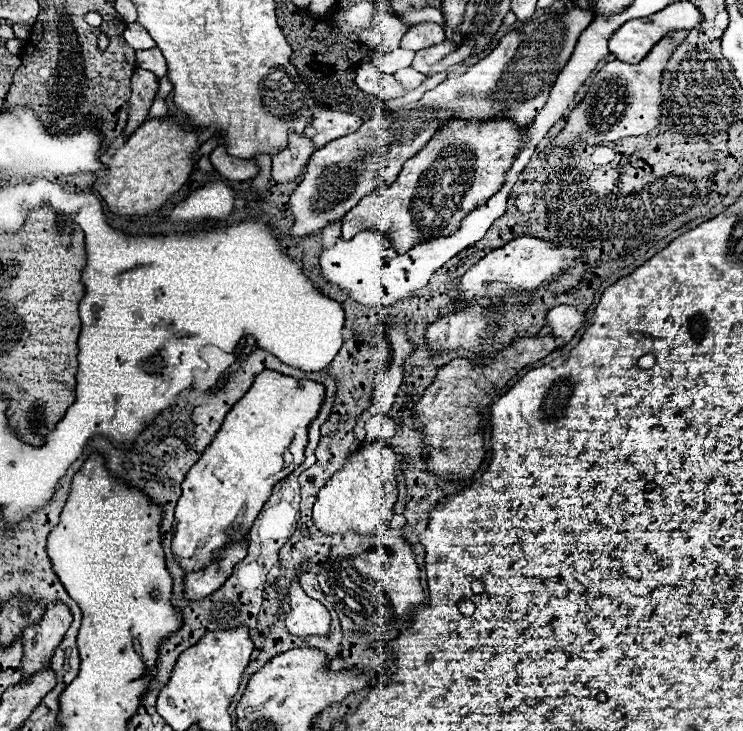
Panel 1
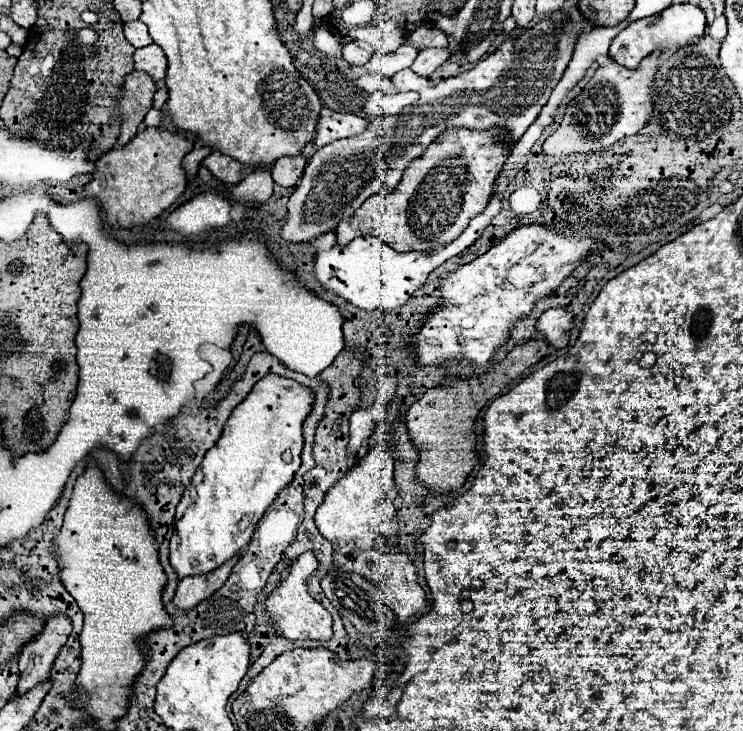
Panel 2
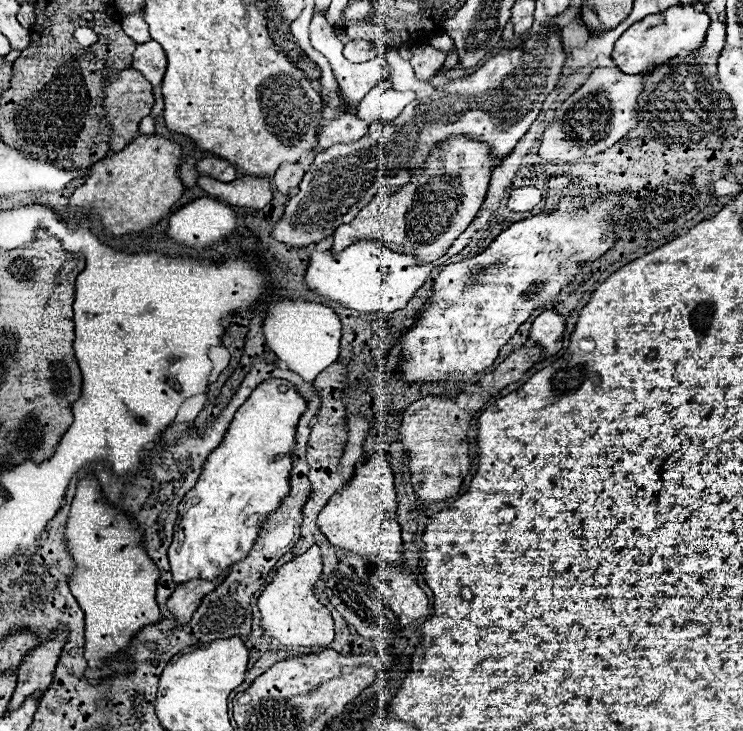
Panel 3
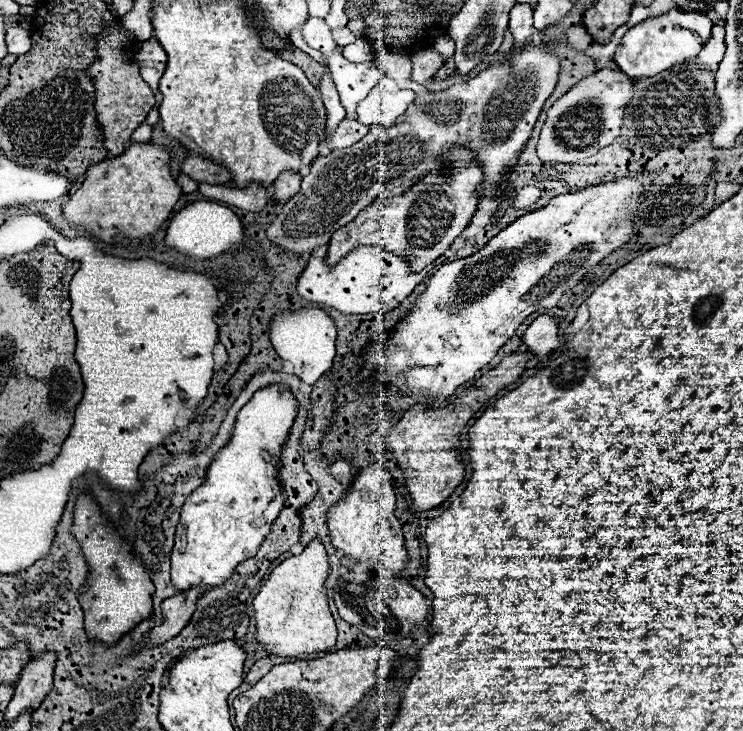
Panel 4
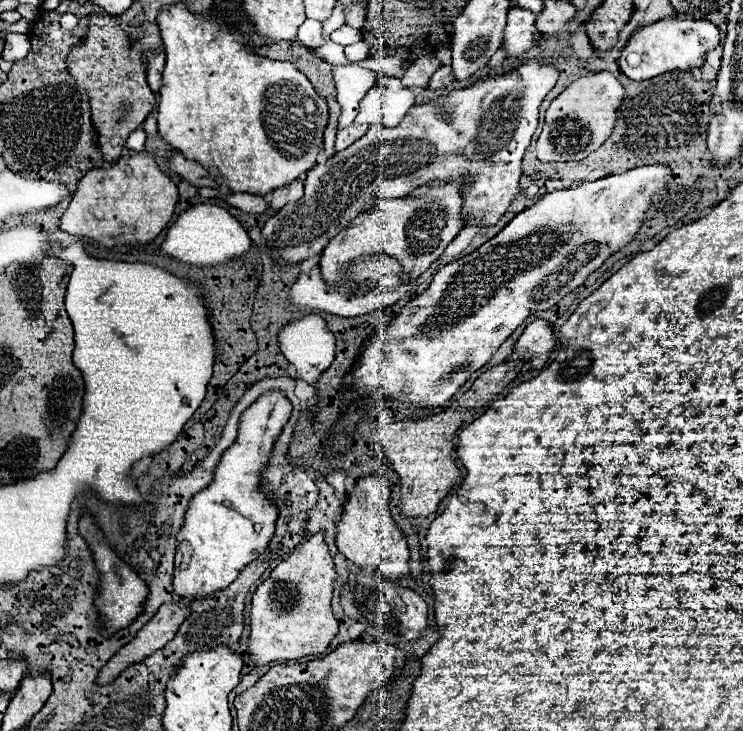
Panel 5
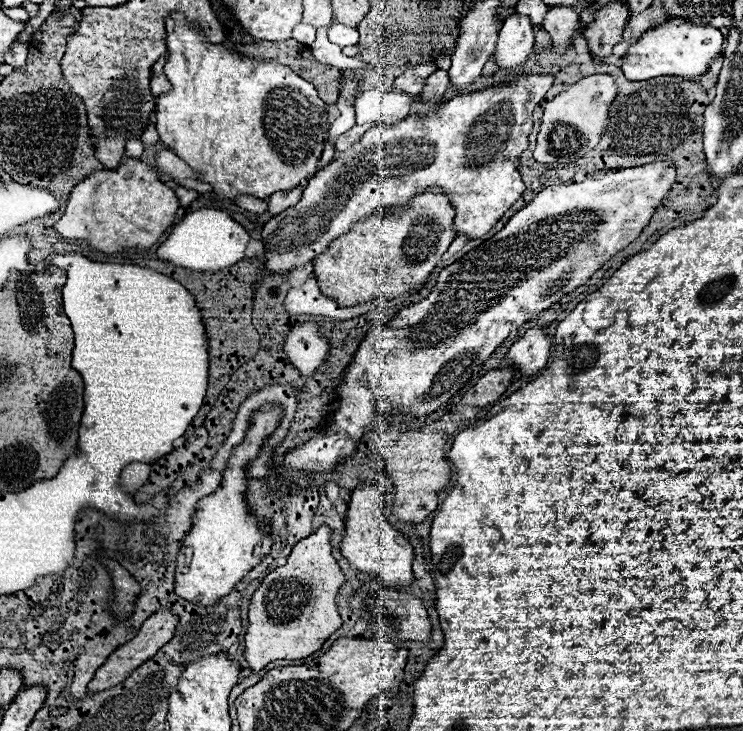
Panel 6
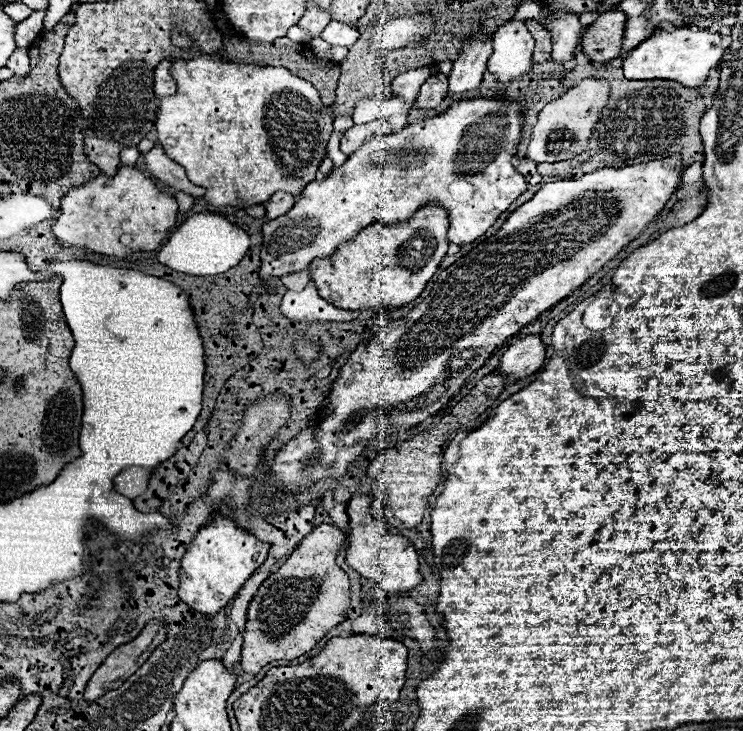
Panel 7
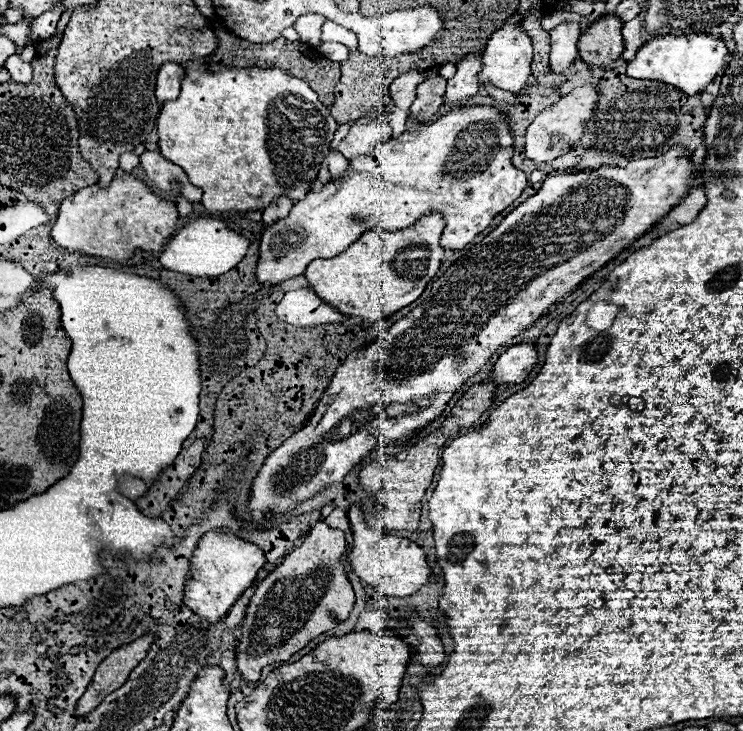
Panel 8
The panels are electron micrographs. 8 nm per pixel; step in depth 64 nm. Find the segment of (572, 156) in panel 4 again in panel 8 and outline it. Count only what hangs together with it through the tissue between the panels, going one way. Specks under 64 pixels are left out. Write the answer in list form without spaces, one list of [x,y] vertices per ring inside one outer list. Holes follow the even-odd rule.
[[[584,84],[580,88],[574,88],[570,94],[562,96],[556,104],[542,110],[526,130],[526,158],[536,162],[550,162],[568,154],[584,136],[586,124],[592,120],[592,114],[596,110],[598,98],[598,88],[592,84]]]

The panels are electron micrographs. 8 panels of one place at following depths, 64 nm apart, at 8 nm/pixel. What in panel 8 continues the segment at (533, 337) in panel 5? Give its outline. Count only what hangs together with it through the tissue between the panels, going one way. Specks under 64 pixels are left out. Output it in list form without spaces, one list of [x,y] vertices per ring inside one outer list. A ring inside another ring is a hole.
[[[520,342],[508,348],[492,370],[492,380],[496,384],[520,384],[538,364],[538,350],[534,342]]]

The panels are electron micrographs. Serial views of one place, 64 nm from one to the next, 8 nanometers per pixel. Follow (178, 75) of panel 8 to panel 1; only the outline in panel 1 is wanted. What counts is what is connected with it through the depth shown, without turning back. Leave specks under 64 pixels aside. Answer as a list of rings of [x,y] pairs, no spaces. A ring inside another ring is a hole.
[[[158,48],[136,52],[136,62],[138,62],[138,68],[150,70],[150,72],[154,72],[158,78],[166,76],[166,72],[168,72],[168,66],[166,66],[166,58],[162,56],[162,52],[160,52]]]

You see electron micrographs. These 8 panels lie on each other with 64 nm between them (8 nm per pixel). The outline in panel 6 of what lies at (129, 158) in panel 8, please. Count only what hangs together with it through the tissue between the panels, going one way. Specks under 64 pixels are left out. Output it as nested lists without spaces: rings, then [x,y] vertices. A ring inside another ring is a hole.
[[[134,136],[126,142],[126,158],[140,158],[142,150],[144,150],[144,144],[138,136]]]

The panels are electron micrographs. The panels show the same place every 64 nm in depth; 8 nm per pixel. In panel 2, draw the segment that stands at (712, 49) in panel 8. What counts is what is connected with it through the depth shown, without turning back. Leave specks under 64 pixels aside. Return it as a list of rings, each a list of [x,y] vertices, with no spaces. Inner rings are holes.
[[[674,4],[654,16],[648,16],[648,18],[642,18],[642,20],[636,20],[636,22],[630,22],[610,44],[610,56],[626,66],[626,68],[638,68],[638,64],[648,56],[652,54],[654,50],[658,48],[664,48],[664,50],[678,50],[686,44],[690,44],[692,38],[700,38],[704,34],[704,26],[706,26],[706,14],[698,8],[698,6],[692,6],[692,4]]]

